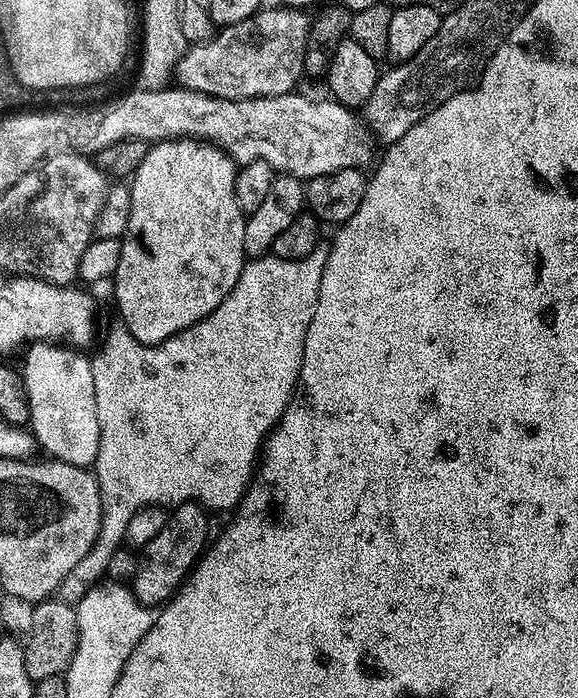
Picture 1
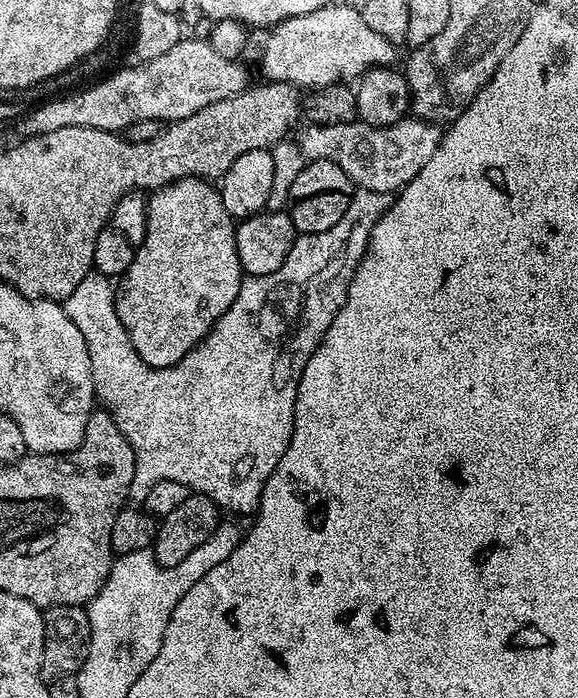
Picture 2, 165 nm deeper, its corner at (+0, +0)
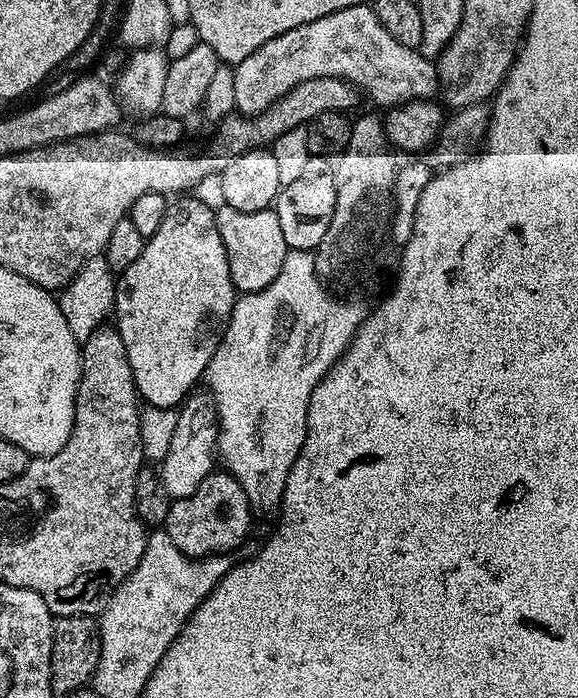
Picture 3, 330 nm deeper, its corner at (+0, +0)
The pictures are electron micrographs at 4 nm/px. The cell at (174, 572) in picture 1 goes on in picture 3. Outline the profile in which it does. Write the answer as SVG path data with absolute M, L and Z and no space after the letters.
M213 470L206 478L202 478L202 486L198 486L198 490L190 494L190 498L173 500L169 503L162 531L170 538L170 542L174 542L174 546L178 546L178 550L182 550L182 554L203 558L231 553L233 551L231 548L238 547L247 538L252 519L254 519L254 513L248 505L246 490L242 490L239 482L226 470Z

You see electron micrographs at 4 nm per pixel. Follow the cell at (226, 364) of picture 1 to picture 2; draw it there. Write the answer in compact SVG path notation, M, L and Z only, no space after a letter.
M356 188L346 214L330 230L297 235L290 254L286 254L286 262L274 274L244 276L238 298L230 302L230 310L173 368L152 368L138 358L138 350L134 350L130 334L126 334L126 326L118 318L116 288L109 277L90 274L82 278L62 307L70 322L82 330L82 338L86 338L97 401L114 418L134 450L136 465L130 493L131 499L136 499L133 501L143 502L158 482L178 482L193 493L208 496L221 510L229 508L232 512L252 514L259 509L262 490L290 446L302 370L330 322L342 310L356 267L368 251L372 227L386 214L393 199L391 192Z

